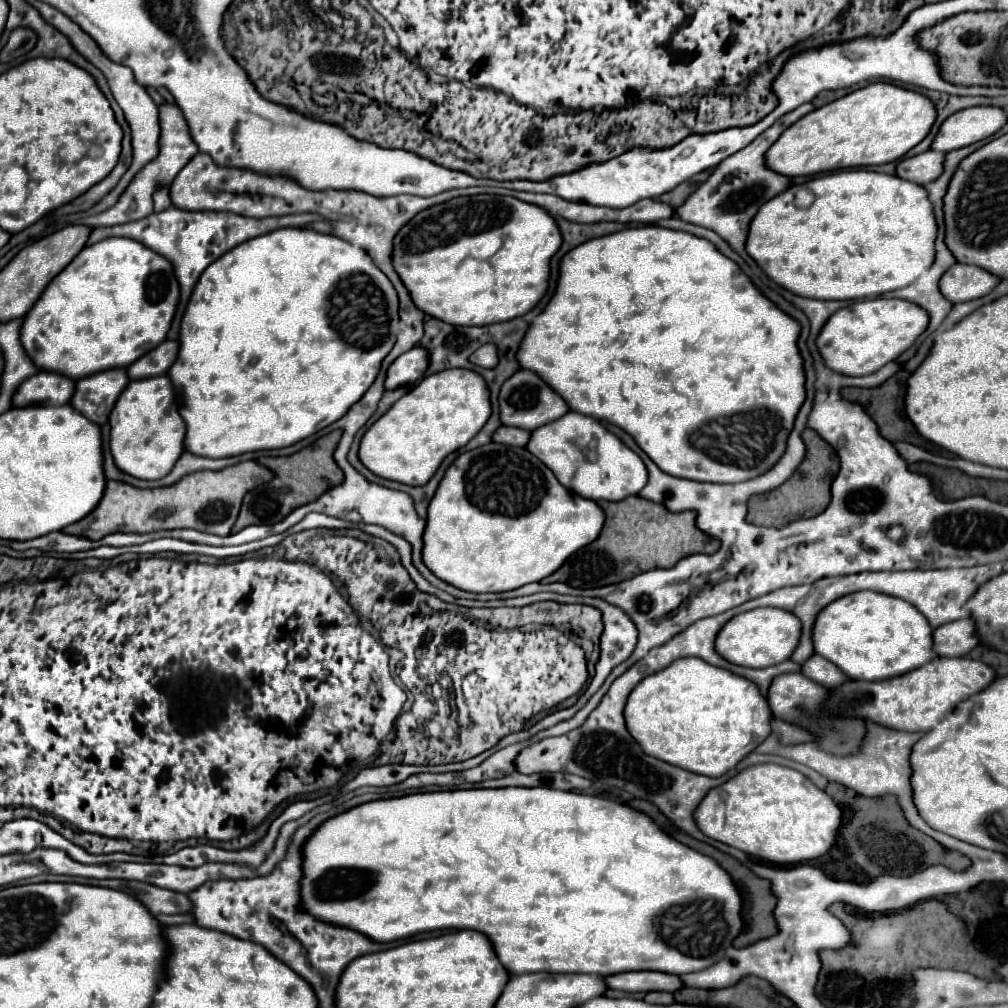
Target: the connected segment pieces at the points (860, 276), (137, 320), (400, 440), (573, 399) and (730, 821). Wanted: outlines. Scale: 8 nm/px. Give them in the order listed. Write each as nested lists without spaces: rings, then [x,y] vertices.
[[[843,170],[813,178],[807,182],[807,188],[815,192],[809,208],[795,206],[797,186],[791,186],[763,204],[749,224],[745,250],[781,288],[817,300],[865,300],[905,288],[933,264],[937,222],[923,186],[889,174]]]
[[[107,238],[85,246],[75,260],[43,290],[21,324],[21,346],[39,370],[59,372],[71,380],[103,372],[107,368],[127,368],[161,344],[171,326],[179,300],[179,284],[173,266],[161,254],[131,238]]]
[[[455,368],[431,374],[371,424],[361,438],[359,460],[379,478],[423,486],[447,454],[463,448],[483,428],[489,414],[489,390],[477,372]]]
[[[641,226],[587,240],[561,258],[555,294],[551,296],[545,310],[533,320],[533,324],[529,324],[517,350],[517,362],[519,368],[531,368],[531,372],[539,372],[543,378],[547,378],[547,384],[551,384],[559,396],[565,396],[571,410],[589,414],[597,420],[607,420],[623,428],[659,466],[659,470],[697,482],[733,484],[767,472],[785,452],[787,436],[805,400],[805,372],[797,348],[797,338],[799,324],[781,312],[773,302],[769,302],[739,270],[739,266],[723,256],[709,240],[669,228]]]
[[[755,764],[713,788],[695,808],[695,824],[705,836],[759,860],[799,864],[829,852],[841,826],[841,810],[801,772],[777,764]]]

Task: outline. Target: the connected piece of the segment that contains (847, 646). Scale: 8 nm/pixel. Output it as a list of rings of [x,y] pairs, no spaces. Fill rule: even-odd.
[[[871,590],[853,592],[847,596],[841,596],[839,600],[827,604],[815,618],[813,624],[813,644],[815,652],[827,660],[831,660],[843,674],[847,674],[851,680],[887,680],[893,676],[907,674],[929,660],[935,658],[933,652],[933,628],[929,626],[927,618],[919,614],[911,604],[891,598],[887,594],[877,594]]]

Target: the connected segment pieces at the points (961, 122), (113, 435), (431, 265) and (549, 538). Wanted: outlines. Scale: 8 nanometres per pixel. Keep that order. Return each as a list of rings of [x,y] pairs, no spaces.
[[[975,106],[951,114],[939,128],[931,150],[951,152],[985,140],[1007,122],[1007,114],[995,106]]]
[[[167,376],[127,384],[109,416],[109,448],[115,466],[139,480],[159,480],[171,472],[183,454],[185,424],[177,412],[173,386]]]
[[[461,196],[415,214],[393,240],[393,268],[425,314],[455,326],[487,326],[527,314],[547,292],[549,260],[563,238],[555,220],[539,206],[513,196]]]
[[[485,444],[485,446],[479,446],[475,450],[469,450],[469,452],[463,452],[459,454],[459,458],[447,468],[443,480],[439,482],[439,488],[433,496],[433,500],[429,502],[429,510],[427,510],[427,528],[423,532],[423,564],[443,582],[451,584],[451,586],[457,586],[465,592],[475,592],[475,594],[481,594],[481,592],[505,592],[505,590],[515,590],[515,588],[521,588],[525,584],[531,584],[531,582],[539,582],[543,578],[547,578],[549,574],[553,574],[573,552],[577,552],[579,548],[591,544],[601,528],[603,528],[603,522],[605,522],[605,512],[591,500],[587,498],[581,498],[579,494],[573,494],[569,490],[565,490],[557,478],[553,476],[553,472],[543,464],[539,462],[527,448],[517,448],[517,446],[505,446],[505,444]]]

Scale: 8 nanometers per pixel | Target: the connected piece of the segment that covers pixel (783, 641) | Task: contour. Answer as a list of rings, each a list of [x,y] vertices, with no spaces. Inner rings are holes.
[[[757,608],[745,614],[733,616],[721,630],[715,640],[715,650],[733,664],[749,668],[765,668],[789,660],[793,650],[799,644],[801,622],[787,610],[781,608]]]

